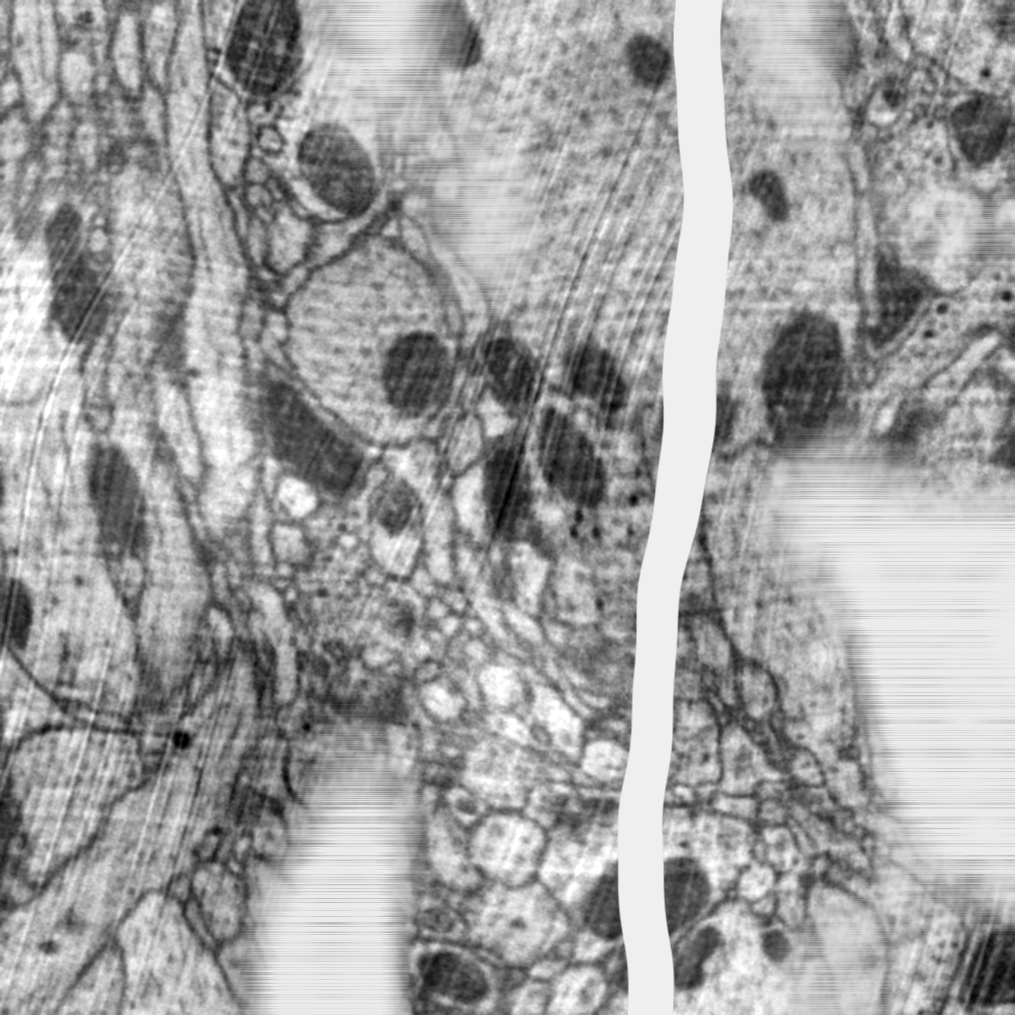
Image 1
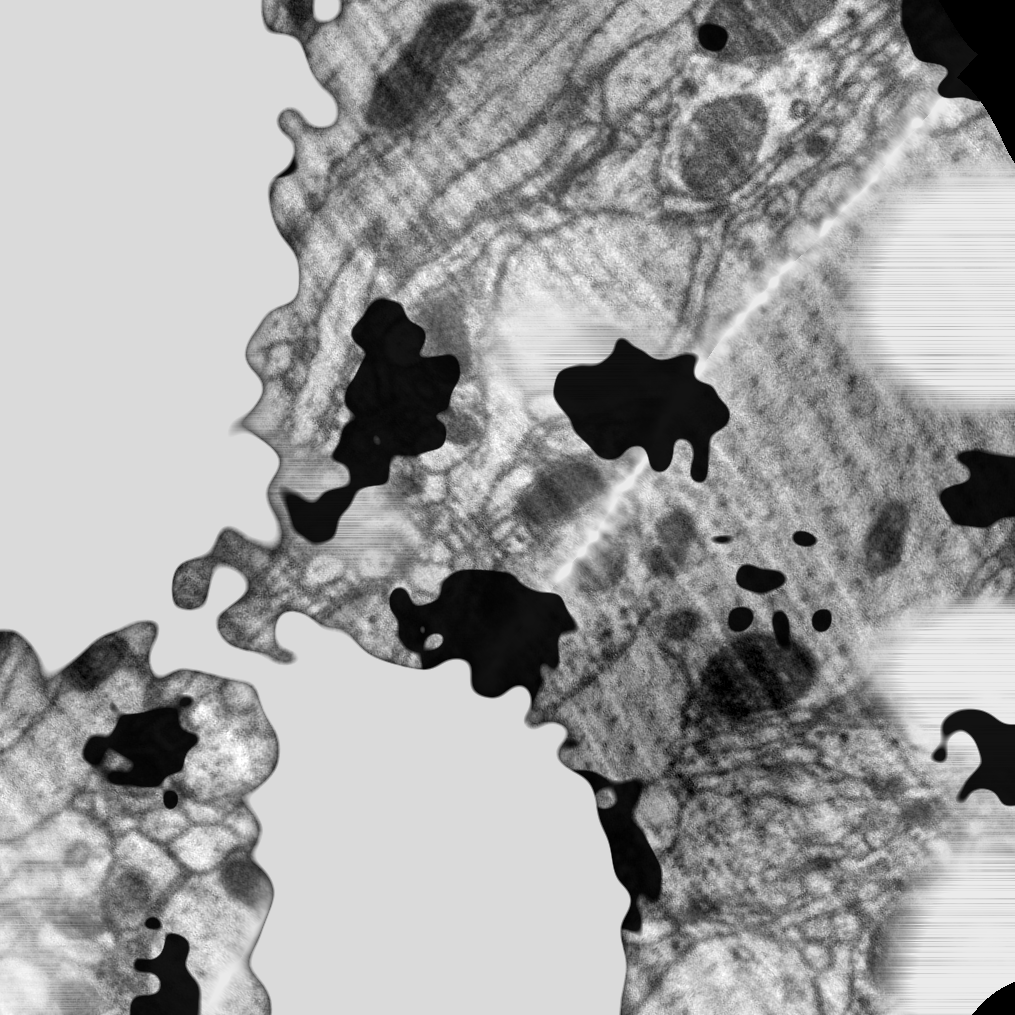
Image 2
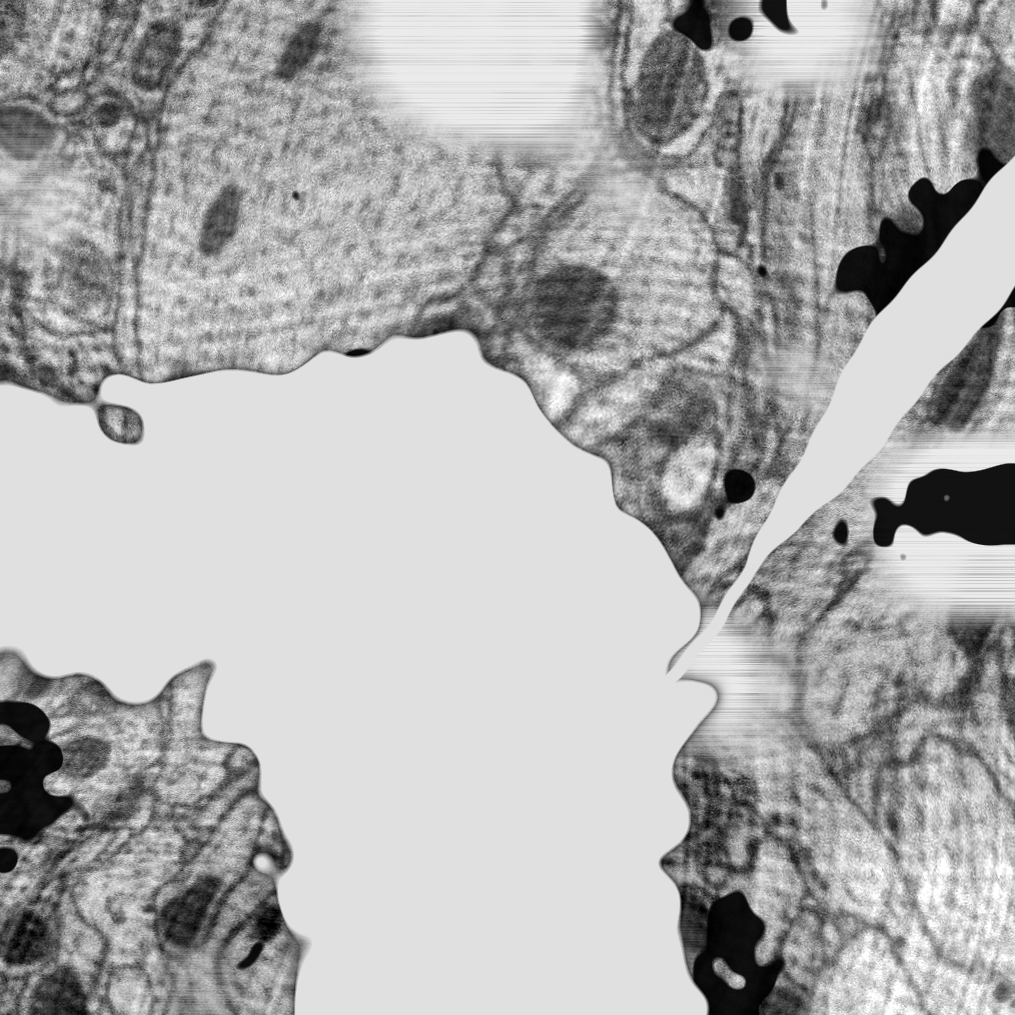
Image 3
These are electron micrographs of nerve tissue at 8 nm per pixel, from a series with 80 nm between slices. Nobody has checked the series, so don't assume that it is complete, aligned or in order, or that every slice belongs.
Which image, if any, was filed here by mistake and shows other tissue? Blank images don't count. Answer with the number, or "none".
none

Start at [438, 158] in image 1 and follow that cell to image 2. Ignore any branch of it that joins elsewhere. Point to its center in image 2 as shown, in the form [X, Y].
[832, 183]

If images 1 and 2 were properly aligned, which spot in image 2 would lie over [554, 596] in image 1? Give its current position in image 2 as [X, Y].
[525, 569]

